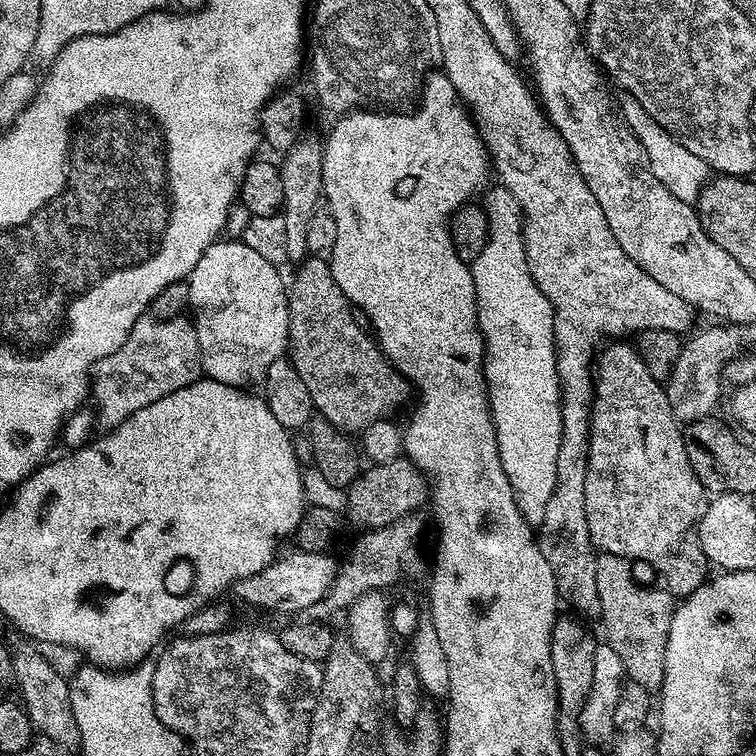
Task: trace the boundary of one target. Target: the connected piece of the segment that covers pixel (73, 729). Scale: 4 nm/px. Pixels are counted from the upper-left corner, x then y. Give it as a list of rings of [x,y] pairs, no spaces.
[[[24,642],[20,649],[17,651],[15,649],[11,653],[12,675],[15,683],[20,683],[19,699],[22,701],[24,711],[28,713],[28,721],[43,739],[65,749],[66,747],[75,749],[80,742],[80,731],[78,722],[74,722],[74,710],[70,706],[69,681],[66,676],[64,680],[63,674],[39,650],[41,651],[39,647]]]

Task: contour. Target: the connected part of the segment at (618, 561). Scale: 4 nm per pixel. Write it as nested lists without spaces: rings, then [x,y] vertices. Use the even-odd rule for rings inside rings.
[[[600,552],[597,562],[597,588],[600,612],[598,620],[604,623],[603,639],[622,658],[625,677],[631,683],[649,690],[659,689],[664,677],[666,638],[674,611],[674,597],[663,587],[643,588],[632,577],[629,561],[622,556]]]

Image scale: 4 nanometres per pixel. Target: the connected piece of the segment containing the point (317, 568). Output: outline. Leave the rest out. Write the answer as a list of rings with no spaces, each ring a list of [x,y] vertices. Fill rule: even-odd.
[[[292,550],[289,556],[281,555],[266,565],[258,574],[242,578],[232,585],[231,595],[236,595],[252,608],[269,608],[276,612],[304,612],[327,597],[331,584],[336,578],[337,557],[322,552]]]

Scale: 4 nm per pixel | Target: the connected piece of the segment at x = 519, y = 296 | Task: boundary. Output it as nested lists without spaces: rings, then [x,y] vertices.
[[[492,186],[487,189],[488,204],[488,241],[482,246],[482,254],[477,260],[471,261],[472,277],[474,278],[474,290],[476,291],[476,313],[480,323],[480,333],[484,335],[484,381],[488,383],[488,406],[492,409],[492,421],[496,431],[496,441],[500,451],[502,470],[506,470],[506,478],[510,478],[510,486],[514,490],[514,498],[528,523],[540,526],[546,514],[546,504],[550,502],[550,496],[554,491],[555,475],[557,473],[558,446],[562,439],[562,406],[560,405],[560,379],[556,373],[556,338],[554,336],[554,310],[552,304],[538,290],[534,278],[530,274],[530,266],[526,262],[526,246],[524,245],[524,215],[518,206],[518,198],[510,194],[502,186]]]

